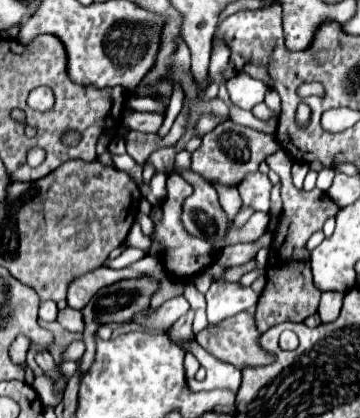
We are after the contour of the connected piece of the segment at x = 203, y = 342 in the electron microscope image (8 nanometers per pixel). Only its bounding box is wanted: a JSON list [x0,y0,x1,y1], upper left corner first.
[197,312,273,368]

